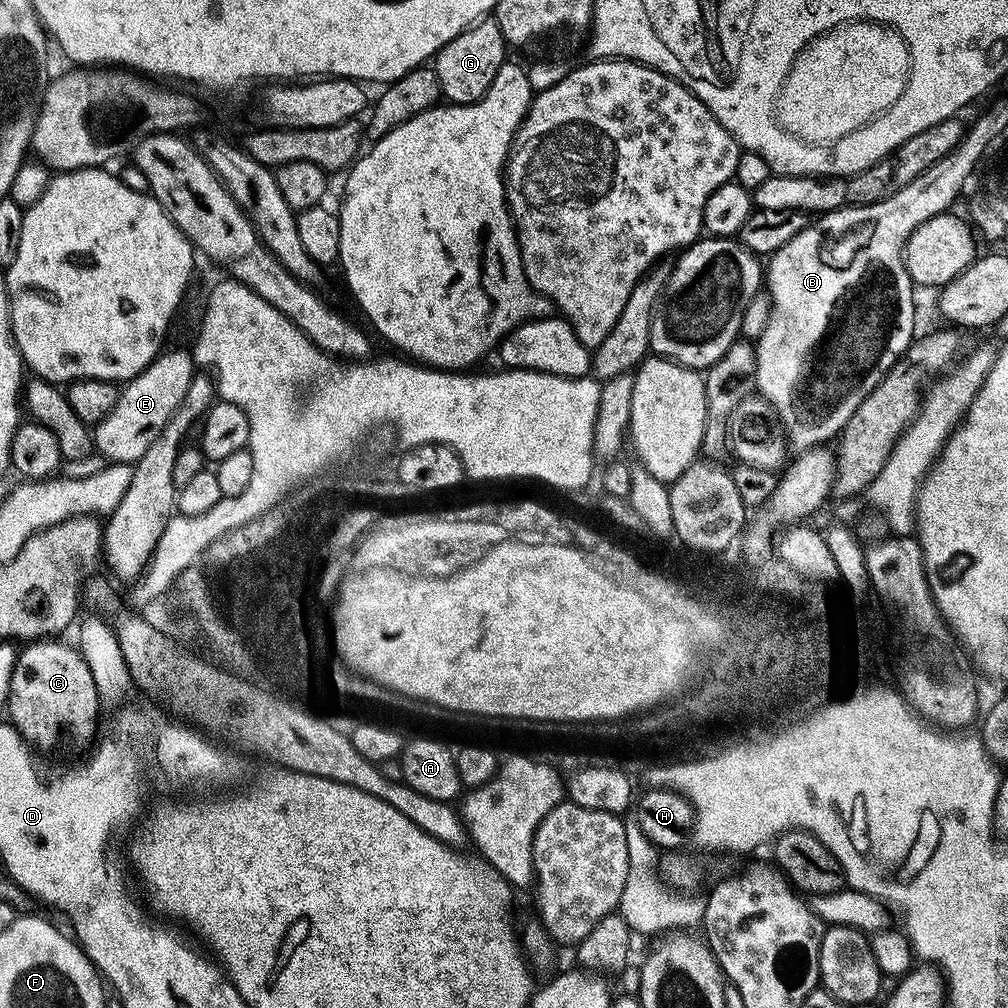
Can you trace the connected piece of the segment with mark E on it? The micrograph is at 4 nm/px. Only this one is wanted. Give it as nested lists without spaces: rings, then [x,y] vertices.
[[[161,351],[152,364],[146,366],[146,370],[142,370],[142,374],[138,374],[133,380],[127,381],[120,388],[120,397],[114,406],[114,410],[110,410],[110,414],[106,414],[106,418],[102,418],[102,422],[95,425],[95,451],[100,453],[108,462],[135,464],[138,458],[142,458],[142,454],[146,454],[146,449],[149,448],[150,442],[154,442],[154,438],[158,438],[162,426],[168,421],[170,414],[174,414],[178,402],[182,402],[182,398],[186,398],[186,390],[190,390],[190,382],[194,375],[194,361],[187,351],[168,351]]]

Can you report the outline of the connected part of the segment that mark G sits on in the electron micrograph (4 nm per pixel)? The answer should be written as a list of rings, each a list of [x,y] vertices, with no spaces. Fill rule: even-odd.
[[[494,18],[477,20],[458,38],[446,42],[434,57],[434,67],[438,74],[441,97],[449,104],[473,104],[488,93],[494,82],[494,74],[506,62],[506,54],[510,49],[502,38],[502,30],[498,30],[498,22]]]

